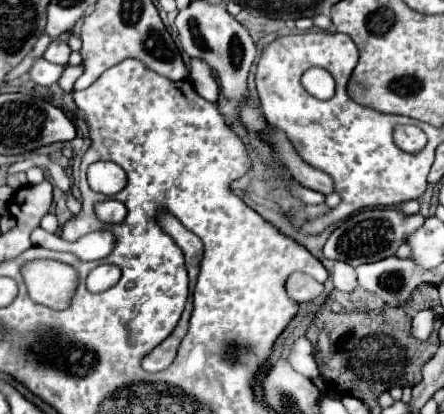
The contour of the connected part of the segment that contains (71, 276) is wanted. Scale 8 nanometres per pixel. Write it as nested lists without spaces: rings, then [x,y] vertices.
[[[54,260],[28,262],[21,273],[33,301],[51,309],[65,309],[69,305],[77,285],[73,267]]]

